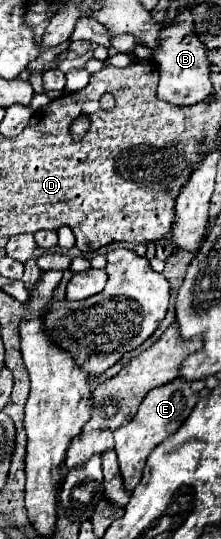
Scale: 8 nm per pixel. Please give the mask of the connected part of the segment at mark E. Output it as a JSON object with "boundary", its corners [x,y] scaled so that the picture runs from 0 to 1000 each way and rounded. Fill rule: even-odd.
{"boundary":[[[778,705],[724,720],[697,720],[688,727],[670,727],[670,735],[643,742],[615,772],[552,794],[534,794],[516,801],[516,835],[534,842],[534,861],[543,861],[543,876],[561,887],[561,909],[579,917],[606,913],[606,905],[633,898],[643,891],[643,872],[661,861],[670,842],[760,809],[778,809],[860,772],[869,757],[896,746],[896,727],[923,720],[923,705],[887,705],[887,709],[833,709],[833,705]]]}

